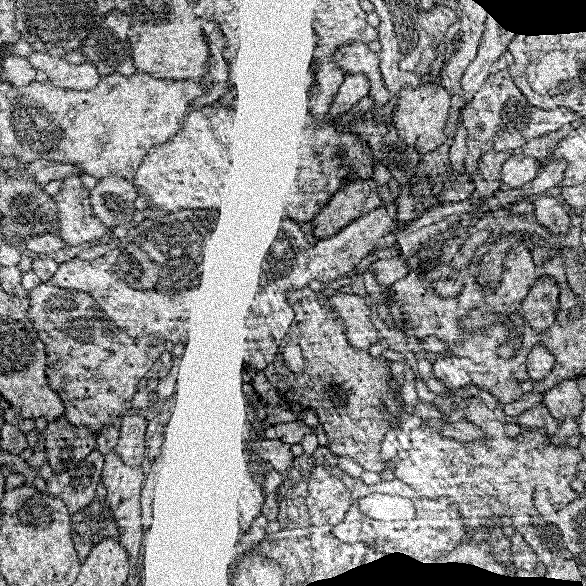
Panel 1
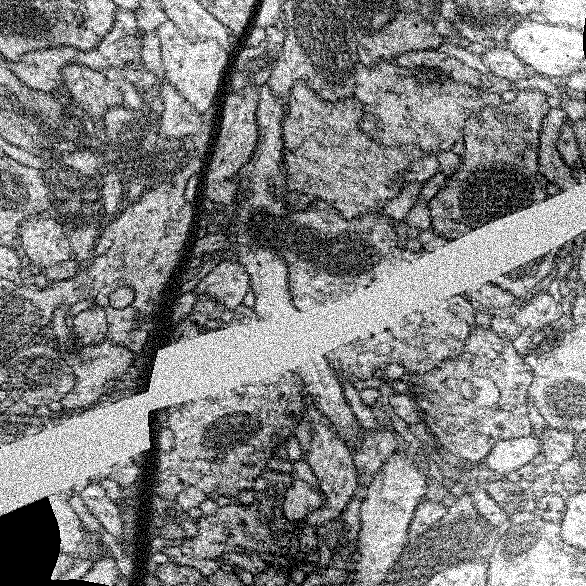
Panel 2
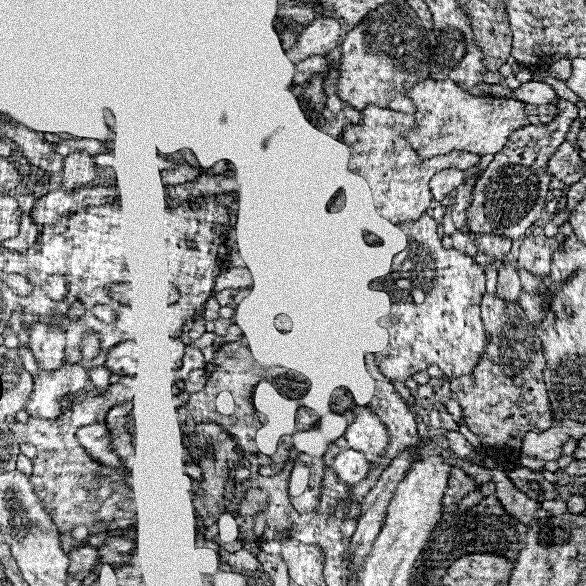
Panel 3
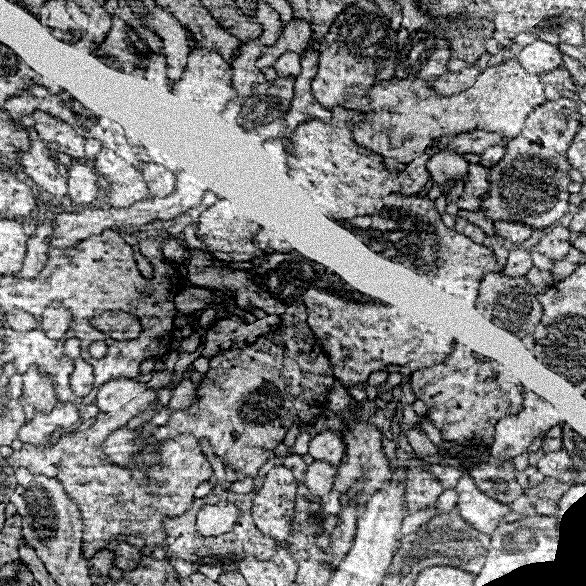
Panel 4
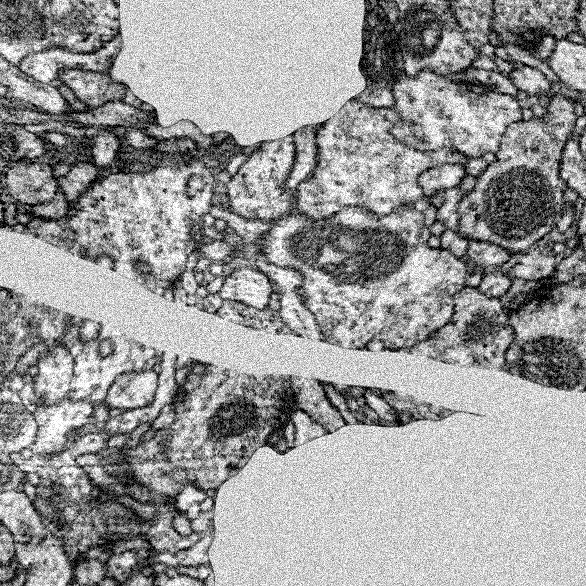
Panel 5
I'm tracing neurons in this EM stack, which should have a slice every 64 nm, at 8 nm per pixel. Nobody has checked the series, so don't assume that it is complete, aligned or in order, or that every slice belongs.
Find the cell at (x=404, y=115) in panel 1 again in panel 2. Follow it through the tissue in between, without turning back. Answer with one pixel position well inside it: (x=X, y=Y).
(x=202, y=70)

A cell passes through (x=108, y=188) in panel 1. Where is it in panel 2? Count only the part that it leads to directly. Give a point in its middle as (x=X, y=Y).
(x=423, y=170)

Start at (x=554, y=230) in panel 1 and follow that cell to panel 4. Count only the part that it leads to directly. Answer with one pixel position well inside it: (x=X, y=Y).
(x=36, y=257)

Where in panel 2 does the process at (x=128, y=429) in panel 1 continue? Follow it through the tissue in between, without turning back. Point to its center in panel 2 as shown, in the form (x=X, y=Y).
(x=429, y=514)

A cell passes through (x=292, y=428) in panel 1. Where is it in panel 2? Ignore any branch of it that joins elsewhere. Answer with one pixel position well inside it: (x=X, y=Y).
(x=330, y=459)

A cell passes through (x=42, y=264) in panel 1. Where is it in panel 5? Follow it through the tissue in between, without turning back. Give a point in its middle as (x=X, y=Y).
(x=493, y=284)

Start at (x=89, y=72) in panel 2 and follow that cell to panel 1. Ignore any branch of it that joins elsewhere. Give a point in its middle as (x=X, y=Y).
(x=540, y=148)

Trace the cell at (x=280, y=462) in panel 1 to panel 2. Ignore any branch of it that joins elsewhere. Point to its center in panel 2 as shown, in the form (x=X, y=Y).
(x=300, y=498)

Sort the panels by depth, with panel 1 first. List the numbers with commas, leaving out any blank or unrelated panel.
1, 4, 3, 5, 2

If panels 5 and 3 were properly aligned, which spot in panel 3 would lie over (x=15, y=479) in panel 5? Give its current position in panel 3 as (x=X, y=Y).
(x=10, y=457)

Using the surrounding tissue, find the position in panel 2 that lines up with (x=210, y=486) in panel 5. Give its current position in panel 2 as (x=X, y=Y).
(x=214, y=486)

